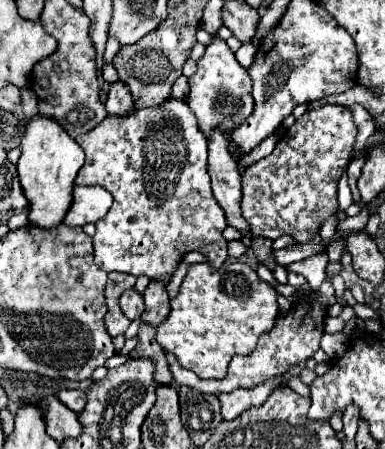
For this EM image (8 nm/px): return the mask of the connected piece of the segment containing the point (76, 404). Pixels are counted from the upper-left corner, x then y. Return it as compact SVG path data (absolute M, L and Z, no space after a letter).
M64 389L64 391L58 391L56 397L58 397L68 409L72 409L72 411L76 411L76 413L80 413L80 411L86 407L86 393L80 391L80 389L70 389L70 391Z

